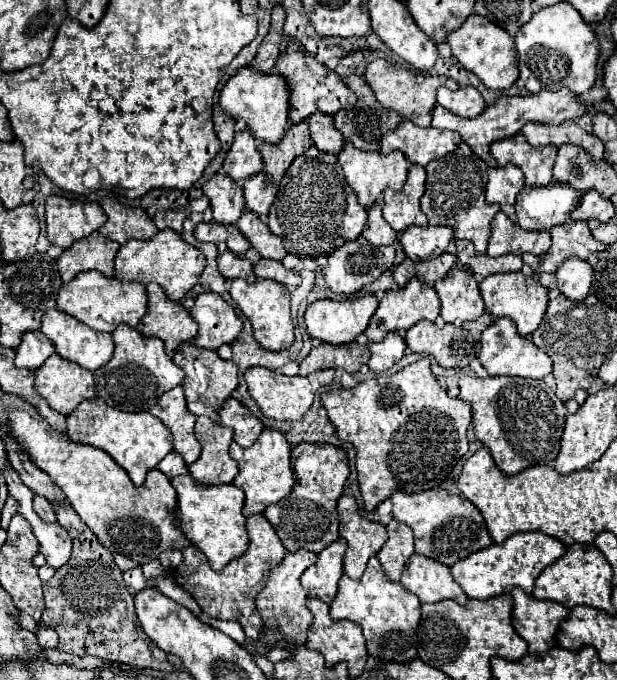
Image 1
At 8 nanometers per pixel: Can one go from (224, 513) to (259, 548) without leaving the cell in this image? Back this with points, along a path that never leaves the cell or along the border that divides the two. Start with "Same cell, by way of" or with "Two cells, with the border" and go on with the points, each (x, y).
Two cells, with the border (192, 545), (197, 546), (205, 554), (213, 570), (220, 572), (233, 560), (243, 556), (249, 549), (250, 540), (246, 529), (246, 517)

